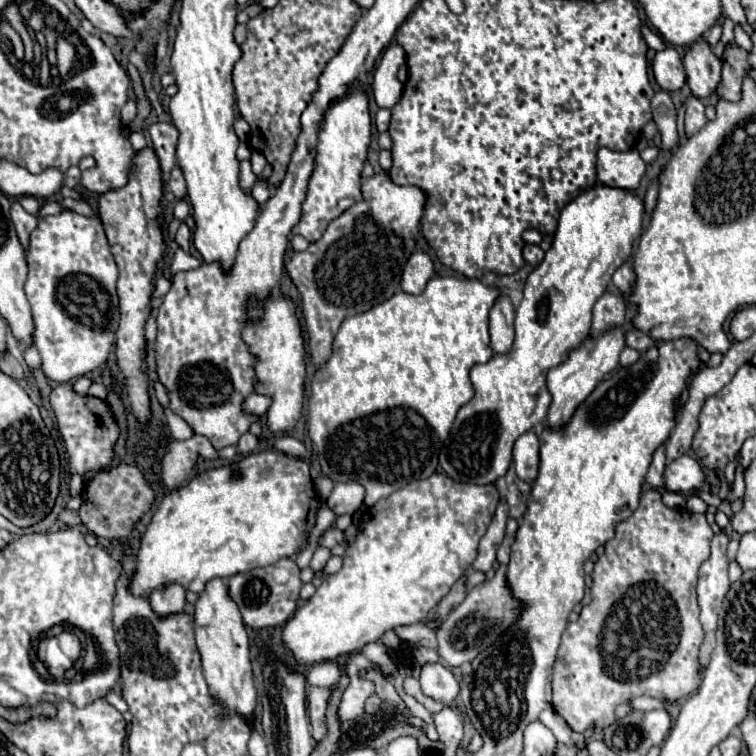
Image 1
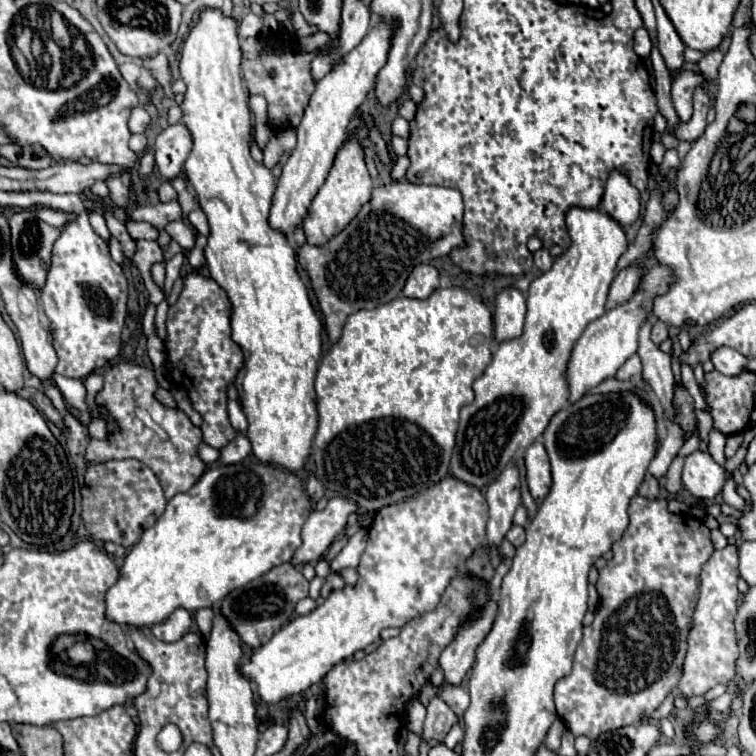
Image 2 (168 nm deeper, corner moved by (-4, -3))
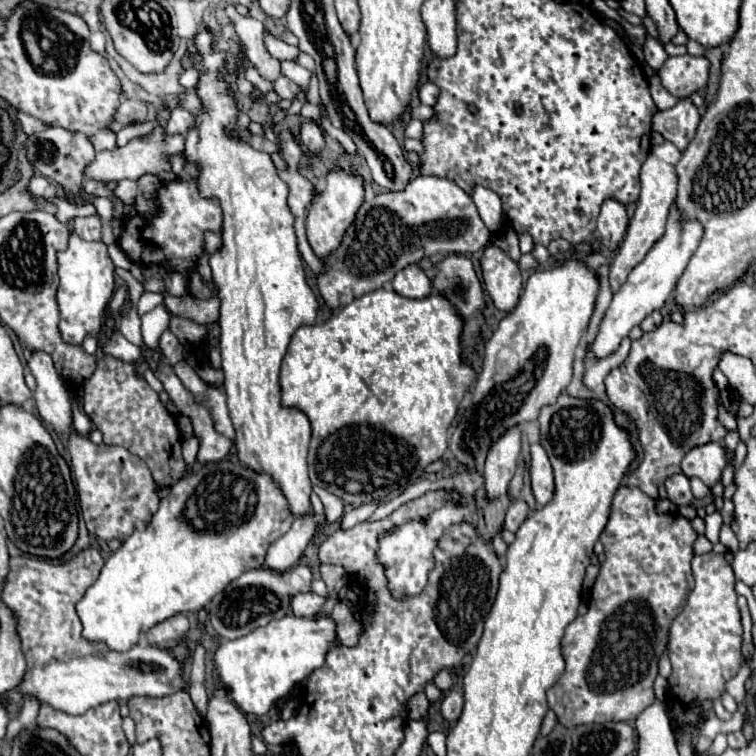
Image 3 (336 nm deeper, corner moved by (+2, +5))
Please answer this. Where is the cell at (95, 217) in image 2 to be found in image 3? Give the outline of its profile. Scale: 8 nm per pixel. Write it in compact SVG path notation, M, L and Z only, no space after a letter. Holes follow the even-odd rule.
M110 244L108 246L108 252L110 252L110 258L112 258L112 262L118 266L118 268L124 268L124 270L130 270L130 266L132 266L132 262L128 260L128 256L120 250L120 246L118 244Z

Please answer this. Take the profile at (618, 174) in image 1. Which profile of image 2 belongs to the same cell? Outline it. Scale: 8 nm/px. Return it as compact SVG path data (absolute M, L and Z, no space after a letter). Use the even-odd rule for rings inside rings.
M612 170L606 182L602 204L602 208L606 208L606 212L618 224L628 226L640 216L640 190L632 186L630 178L624 172Z

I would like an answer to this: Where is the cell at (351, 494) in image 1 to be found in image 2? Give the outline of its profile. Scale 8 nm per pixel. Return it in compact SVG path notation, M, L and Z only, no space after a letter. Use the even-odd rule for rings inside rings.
M334 496L328 500L328 506L318 512L314 510L302 528L302 546L296 550L292 564L316 562L328 546L344 532L350 514L358 510L356 502L344 496Z

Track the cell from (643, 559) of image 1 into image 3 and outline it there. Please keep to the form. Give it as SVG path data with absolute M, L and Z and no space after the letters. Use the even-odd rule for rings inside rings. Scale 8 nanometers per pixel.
M620 486L614 494L614 500L612 500L612 510L610 510L610 518L608 518L608 524L606 528L602 530L600 534L600 542L604 544L604 554L606 554L606 560L602 562L602 568L600 568L600 574L594 582L594 588L592 588L592 598L590 598L590 604L588 604L588 612L584 616L578 616L564 632L564 638L562 638L562 656L566 660L566 672L558 678L558 682L546 692L546 698L548 698L548 706L550 710L554 710L556 718L560 724L564 724L566 728L576 728L580 724L594 724L594 722L632 722L638 718L638 714L642 714L652 702L654 702L654 678L658 676L658 660L662 656L662 652L666 650L668 646L668 632L670 632L670 624L672 620L678 616L678 612L682 610L682 604L684 604L684 598L686 598L686 592L688 592L688 574L690 574L690 560L694 556L692 552L692 544L696 540L696 532L692 530L690 526L690 520L686 520L684 516L680 514L658 514L656 508L654 508L654 500L650 496L646 496L642 490L638 488L632 488L632 486Z

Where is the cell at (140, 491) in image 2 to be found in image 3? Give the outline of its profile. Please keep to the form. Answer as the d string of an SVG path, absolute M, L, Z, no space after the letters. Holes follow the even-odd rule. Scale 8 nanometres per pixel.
M72 432L66 448L72 458L72 468L76 476L76 488L80 498L80 510L90 534L102 540L126 540L134 530L144 528L150 516L158 510L160 498L156 494L156 482L148 466L122 446L94 444L86 436Z

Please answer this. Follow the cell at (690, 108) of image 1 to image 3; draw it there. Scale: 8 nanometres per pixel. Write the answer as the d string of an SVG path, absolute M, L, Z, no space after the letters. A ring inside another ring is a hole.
M668 56L664 66L658 70L658 76L662 80L662 86L678 96L686 98L692 92L700 92L708 84L708 72L710 72L710 60L704 56Z

